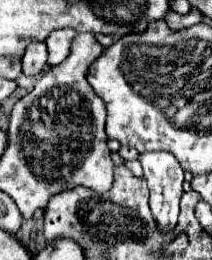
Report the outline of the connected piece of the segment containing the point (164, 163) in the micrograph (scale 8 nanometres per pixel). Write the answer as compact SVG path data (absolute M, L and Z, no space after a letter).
M144 152L140 154L140 164L144 168L144 178L150 188L152 214L162 232L176 226L184 184L184 170L180 162L170 152Z

